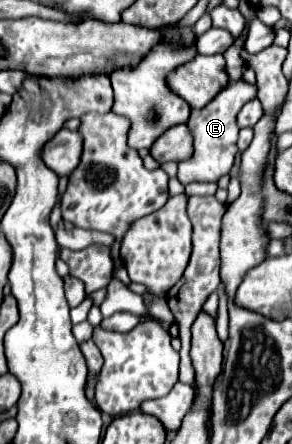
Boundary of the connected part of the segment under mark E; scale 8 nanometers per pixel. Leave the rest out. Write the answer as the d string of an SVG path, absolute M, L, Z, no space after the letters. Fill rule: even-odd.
M237 80L231 82L227 88L223 88L205 108L191 110L191 118L187 124L195 138L195 154L189 160L179 162L177 178L181 184L217 182L221 176L229 174L237 154L237 134L239 134L237 114L245 102L255 98L255 94L257 94L255 86L247 86L243 80Z

